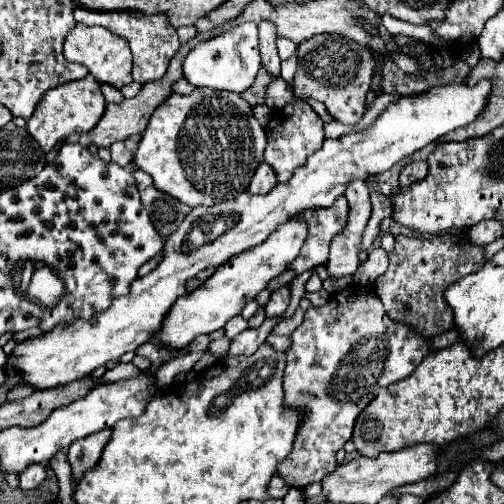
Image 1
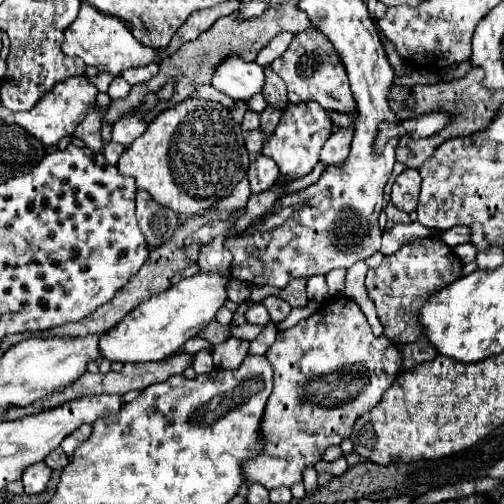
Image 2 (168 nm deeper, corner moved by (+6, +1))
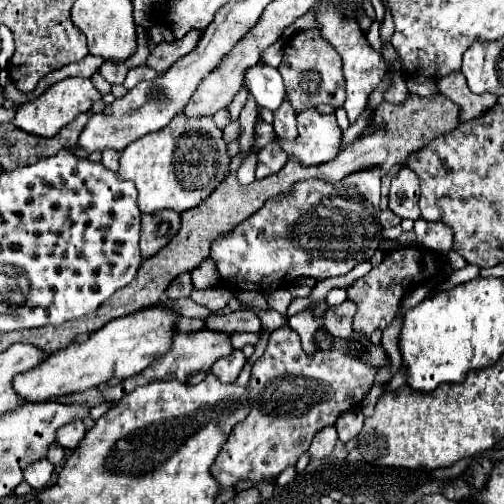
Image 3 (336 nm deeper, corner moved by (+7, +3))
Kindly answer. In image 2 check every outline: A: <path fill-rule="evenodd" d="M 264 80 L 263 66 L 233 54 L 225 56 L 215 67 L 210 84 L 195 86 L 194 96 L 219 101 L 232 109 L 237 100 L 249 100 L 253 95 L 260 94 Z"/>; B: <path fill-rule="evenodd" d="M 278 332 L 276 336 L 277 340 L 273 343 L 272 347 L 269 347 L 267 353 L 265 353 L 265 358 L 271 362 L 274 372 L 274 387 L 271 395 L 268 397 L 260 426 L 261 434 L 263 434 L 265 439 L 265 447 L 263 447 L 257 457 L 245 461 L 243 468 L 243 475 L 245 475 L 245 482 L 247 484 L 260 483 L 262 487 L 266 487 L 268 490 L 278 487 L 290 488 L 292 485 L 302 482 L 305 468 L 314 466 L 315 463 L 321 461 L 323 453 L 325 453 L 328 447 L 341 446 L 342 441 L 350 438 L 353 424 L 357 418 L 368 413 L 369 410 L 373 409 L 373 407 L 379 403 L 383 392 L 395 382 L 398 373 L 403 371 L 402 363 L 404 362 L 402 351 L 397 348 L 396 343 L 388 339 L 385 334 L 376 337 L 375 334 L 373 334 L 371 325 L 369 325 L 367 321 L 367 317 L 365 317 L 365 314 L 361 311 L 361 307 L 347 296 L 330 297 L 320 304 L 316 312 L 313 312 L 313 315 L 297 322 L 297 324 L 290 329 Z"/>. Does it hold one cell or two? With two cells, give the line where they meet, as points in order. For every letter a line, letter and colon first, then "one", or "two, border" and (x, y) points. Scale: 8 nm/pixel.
A: two, border (209, 84), (212, 84), (236, 101)
B: one

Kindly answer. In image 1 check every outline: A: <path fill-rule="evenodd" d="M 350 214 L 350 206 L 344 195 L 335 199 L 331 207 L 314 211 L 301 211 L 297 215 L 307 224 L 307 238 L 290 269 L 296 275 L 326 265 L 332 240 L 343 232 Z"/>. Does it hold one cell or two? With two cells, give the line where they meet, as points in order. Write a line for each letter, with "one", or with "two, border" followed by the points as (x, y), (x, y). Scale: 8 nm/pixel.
A: one

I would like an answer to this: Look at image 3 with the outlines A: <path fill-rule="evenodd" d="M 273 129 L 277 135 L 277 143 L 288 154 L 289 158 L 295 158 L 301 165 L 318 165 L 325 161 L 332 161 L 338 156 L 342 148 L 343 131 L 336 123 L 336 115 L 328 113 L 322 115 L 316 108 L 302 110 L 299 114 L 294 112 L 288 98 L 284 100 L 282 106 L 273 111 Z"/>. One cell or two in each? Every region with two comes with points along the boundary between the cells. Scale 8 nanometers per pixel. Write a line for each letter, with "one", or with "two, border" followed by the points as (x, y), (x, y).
A: two, border (297, 114), (296, 137), (289, 140), (277, 138)

